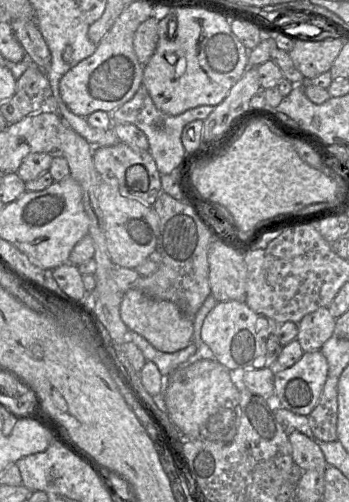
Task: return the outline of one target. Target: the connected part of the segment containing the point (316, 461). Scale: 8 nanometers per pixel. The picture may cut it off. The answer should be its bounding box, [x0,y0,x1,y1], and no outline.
[288,430,328,473]

